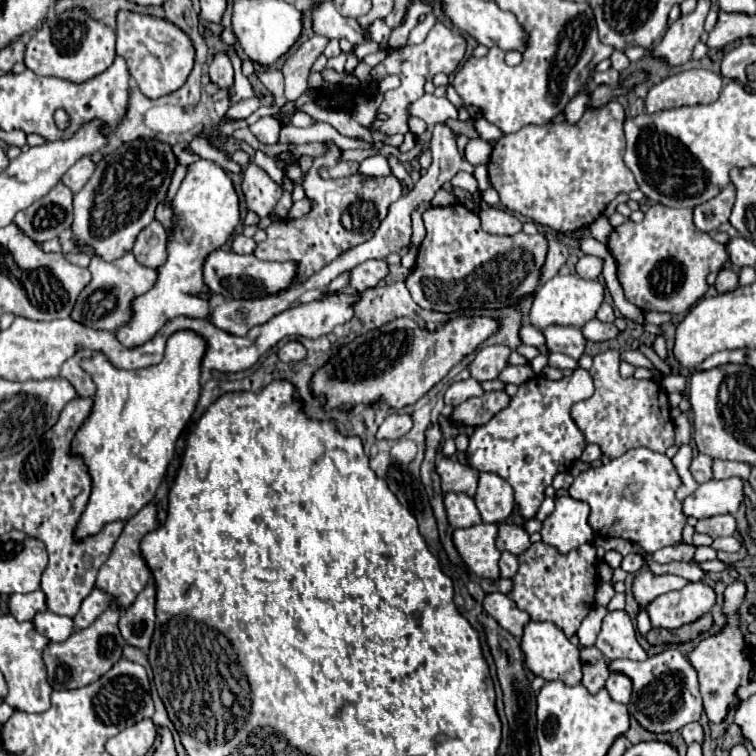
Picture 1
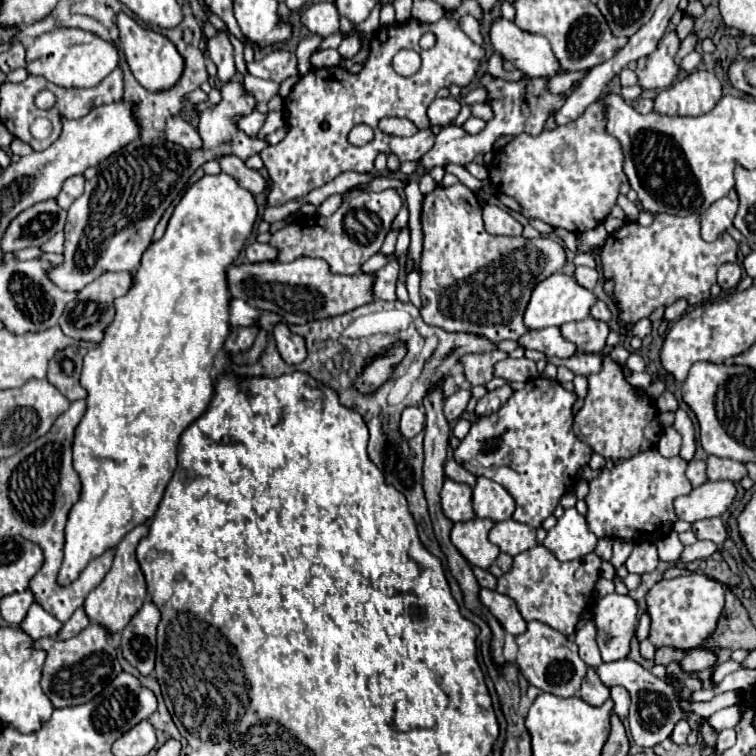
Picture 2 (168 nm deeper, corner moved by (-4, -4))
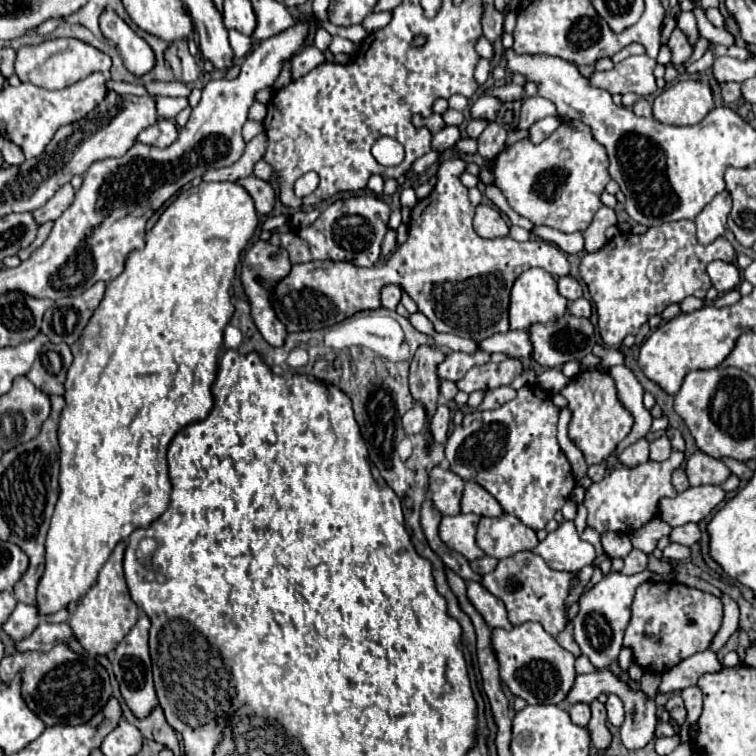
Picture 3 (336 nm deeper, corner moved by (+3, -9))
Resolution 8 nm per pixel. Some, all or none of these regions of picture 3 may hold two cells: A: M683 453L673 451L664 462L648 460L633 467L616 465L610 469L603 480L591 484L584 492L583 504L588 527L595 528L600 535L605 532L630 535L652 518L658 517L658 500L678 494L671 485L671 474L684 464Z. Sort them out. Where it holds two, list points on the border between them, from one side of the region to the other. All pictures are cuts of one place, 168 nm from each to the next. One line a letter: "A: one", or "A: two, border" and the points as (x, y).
A: one

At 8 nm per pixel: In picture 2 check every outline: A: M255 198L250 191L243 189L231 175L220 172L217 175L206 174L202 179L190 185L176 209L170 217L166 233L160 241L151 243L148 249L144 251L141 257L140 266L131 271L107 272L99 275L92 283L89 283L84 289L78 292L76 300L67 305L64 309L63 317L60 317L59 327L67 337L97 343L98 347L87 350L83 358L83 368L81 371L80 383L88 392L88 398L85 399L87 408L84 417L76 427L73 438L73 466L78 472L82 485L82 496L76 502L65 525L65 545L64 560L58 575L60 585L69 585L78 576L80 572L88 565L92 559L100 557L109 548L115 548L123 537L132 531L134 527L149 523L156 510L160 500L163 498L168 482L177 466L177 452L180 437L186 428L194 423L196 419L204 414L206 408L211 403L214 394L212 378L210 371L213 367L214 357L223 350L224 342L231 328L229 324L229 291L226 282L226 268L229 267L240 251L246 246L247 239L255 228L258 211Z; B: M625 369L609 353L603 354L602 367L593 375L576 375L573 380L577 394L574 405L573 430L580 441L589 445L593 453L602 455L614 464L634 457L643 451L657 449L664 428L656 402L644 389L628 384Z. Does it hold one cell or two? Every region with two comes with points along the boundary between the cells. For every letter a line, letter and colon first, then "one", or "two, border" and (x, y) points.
A: two, border (134, 272), (131, 286), (114, 303), (115, 314), (113, 319), (97, 344)
B: two, border (587, 378), (585, 396), (582, 404), (574, 413)

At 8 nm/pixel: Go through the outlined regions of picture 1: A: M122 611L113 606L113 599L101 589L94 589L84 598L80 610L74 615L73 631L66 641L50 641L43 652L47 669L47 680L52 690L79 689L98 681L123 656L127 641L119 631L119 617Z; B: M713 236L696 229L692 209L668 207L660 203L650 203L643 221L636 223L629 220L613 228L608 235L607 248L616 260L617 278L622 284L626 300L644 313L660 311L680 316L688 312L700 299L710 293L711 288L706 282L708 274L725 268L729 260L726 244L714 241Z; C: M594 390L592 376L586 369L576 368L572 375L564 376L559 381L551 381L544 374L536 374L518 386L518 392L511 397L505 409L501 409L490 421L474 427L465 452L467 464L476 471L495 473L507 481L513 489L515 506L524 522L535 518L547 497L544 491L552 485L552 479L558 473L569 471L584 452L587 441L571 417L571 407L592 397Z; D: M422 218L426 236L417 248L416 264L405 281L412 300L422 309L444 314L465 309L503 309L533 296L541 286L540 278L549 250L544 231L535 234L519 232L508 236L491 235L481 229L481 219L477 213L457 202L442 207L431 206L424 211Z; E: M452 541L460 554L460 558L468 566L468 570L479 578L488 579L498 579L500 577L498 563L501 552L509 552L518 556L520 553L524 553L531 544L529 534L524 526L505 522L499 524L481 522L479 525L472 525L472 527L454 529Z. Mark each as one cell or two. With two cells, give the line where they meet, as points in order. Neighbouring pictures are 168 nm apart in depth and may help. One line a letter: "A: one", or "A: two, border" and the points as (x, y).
A: two, border (112, 606), (109, 605), (88, 626), (75, 628)
B: one
C: one
D: one
E: two, border (498, 524), (494, 542), (501, 551)

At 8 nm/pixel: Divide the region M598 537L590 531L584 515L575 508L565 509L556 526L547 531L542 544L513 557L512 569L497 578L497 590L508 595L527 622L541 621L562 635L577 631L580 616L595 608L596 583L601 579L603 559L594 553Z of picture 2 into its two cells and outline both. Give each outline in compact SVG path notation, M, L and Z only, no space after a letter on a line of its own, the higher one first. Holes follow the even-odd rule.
M571 508L557 517L556 526L547 531L542 545L560 561L568 562L594 552L598 539L590 531L584 515Z
M538 544L513 557L512 569L497 578L497 590L514 600L516 608L527 622L541 621L562 635L570 636L577 631L580 616L595 608L595 587L601 579L602 561L592 552L573 561L563 562L544 545Z

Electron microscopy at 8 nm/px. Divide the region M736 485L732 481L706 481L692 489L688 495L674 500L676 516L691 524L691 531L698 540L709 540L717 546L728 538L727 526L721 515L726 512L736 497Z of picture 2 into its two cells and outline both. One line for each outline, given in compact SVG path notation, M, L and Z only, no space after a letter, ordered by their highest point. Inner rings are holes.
M706 481L692 489L688 495L674 500L676 516L679 520L694 523L701 519L721 516L736 497L736 485L732 481Z
M721 517L701 519L691 523L691 531L698 537L698 540L709 540L717 546L723 545L728 538L727 526L722 522Z

